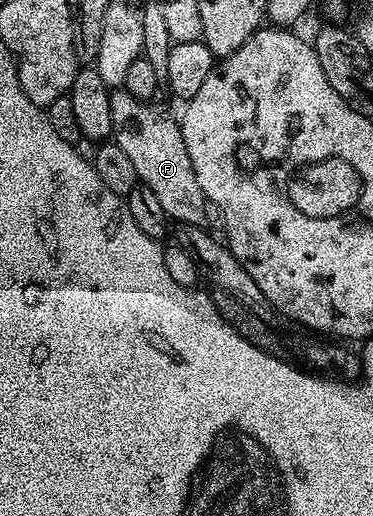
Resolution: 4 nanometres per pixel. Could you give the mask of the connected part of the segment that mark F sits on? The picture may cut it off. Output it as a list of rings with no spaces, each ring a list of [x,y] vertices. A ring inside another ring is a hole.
[[[123,88],[112,92],[110,118],[113,143],[129,155],[137,179],[154,192],[167,219],[176,220],[175,223],[184,226],[203,227],[207,223],[205,210],[208,203],[193,172],[193,163],[186,152],[179,123],[154,107],[154,104],[134,98]]]

